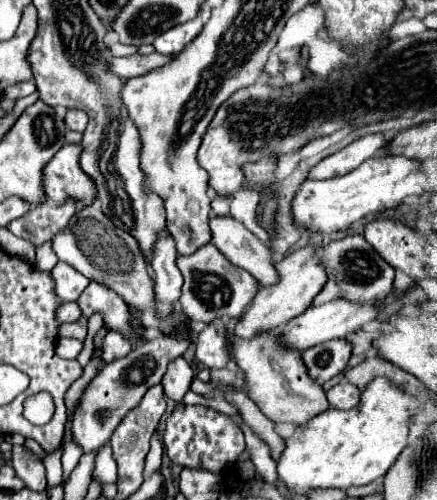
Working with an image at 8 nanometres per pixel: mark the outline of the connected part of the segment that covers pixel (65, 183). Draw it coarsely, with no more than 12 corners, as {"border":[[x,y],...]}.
{"border":[[64,144],[44,166],[50,202],[94,202],[80,170],[80,144]]}

